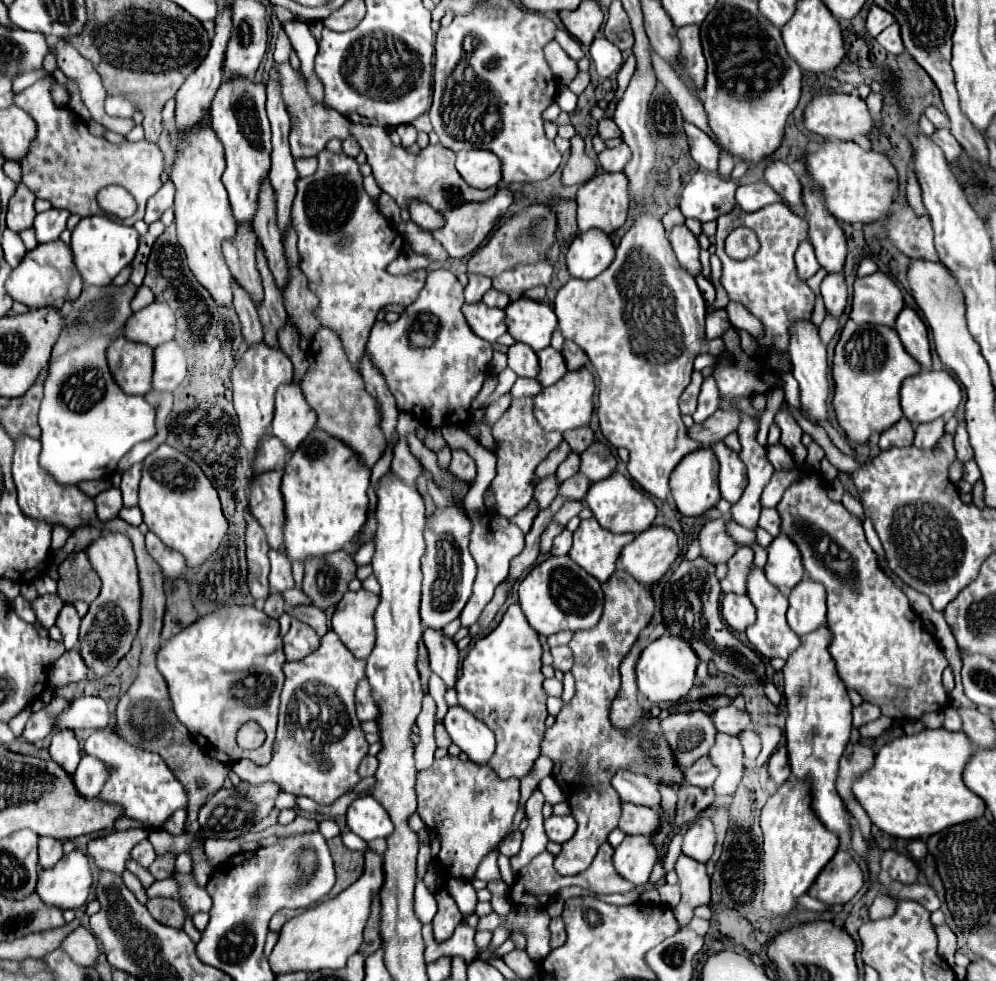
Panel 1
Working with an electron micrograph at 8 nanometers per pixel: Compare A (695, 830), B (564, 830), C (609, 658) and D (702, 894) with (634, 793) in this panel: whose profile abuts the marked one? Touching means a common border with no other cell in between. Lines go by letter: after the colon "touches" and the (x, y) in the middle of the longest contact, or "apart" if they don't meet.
A: apart
B: apart
C: touches (632, 770)
D: apart

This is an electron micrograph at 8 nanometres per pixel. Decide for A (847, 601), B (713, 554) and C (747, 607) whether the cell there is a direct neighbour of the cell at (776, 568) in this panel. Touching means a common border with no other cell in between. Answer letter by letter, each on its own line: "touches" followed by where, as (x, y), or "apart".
A: touches (798, 551)
B: apart
C: apart

